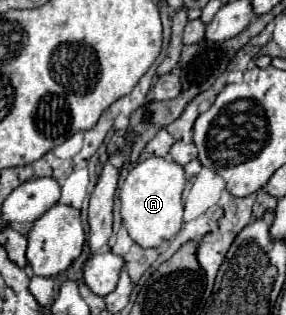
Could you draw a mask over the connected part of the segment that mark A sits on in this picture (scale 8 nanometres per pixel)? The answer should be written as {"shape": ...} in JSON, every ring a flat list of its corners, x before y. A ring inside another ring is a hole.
{"shape":[[148,157,130,169,120,189,120,213,128,235,142,247,160,247,182,227,182,191,186,185,184,169,164,157]]}

